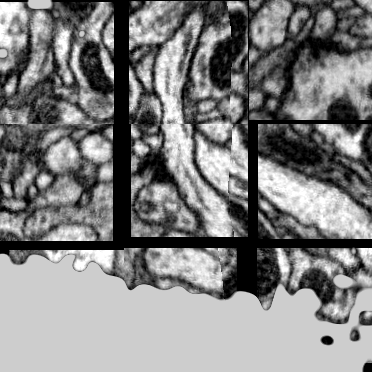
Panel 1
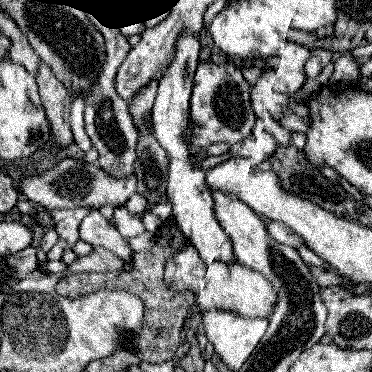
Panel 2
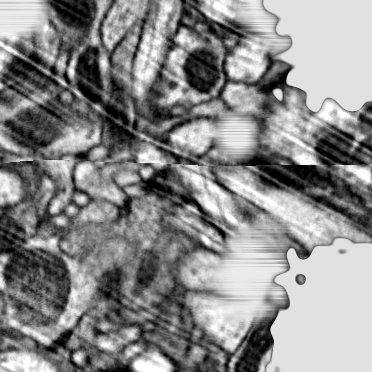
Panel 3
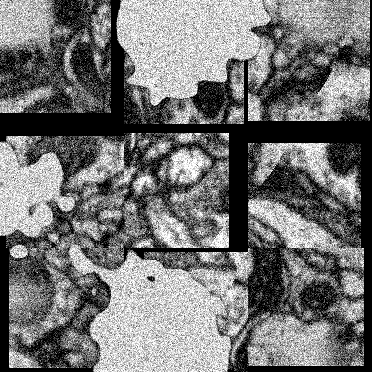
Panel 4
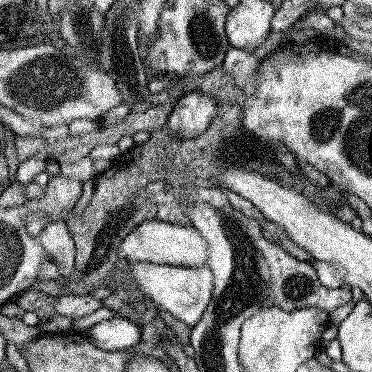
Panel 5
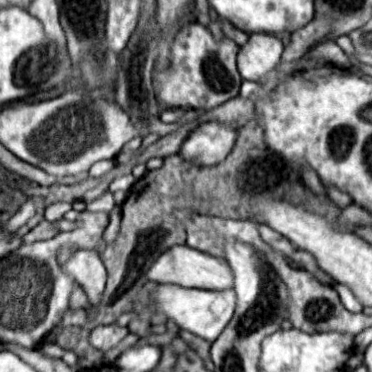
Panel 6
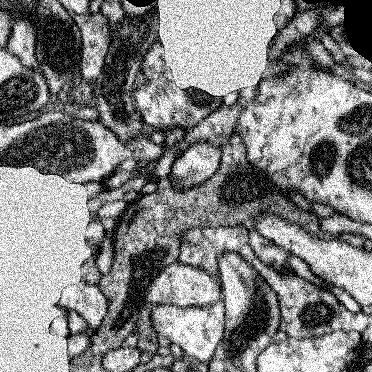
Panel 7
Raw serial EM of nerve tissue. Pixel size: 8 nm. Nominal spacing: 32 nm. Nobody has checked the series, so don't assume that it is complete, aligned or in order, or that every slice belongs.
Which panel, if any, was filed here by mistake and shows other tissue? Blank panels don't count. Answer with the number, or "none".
none

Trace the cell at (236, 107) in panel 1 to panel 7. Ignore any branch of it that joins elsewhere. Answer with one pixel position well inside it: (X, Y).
(196, 164)

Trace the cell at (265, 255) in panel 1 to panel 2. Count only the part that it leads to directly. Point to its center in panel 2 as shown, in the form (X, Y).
(298, 323)

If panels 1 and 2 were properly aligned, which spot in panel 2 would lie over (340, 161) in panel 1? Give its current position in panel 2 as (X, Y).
(369, 200)

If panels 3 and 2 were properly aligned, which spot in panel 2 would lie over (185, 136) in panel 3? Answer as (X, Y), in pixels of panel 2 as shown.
(223, 176)

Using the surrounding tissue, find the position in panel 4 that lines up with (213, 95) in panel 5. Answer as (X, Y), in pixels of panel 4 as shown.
(203, 150)

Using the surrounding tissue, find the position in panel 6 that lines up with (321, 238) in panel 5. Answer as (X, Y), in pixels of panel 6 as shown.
(345, 259)

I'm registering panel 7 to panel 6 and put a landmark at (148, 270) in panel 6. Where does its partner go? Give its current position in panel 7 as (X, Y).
(148, 294)

